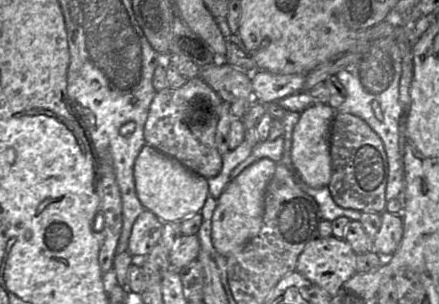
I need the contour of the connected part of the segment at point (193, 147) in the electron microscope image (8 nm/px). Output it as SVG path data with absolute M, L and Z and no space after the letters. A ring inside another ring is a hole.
M200 77L189 79L180 88L158 91L150 105L144 126L146 144L175 158L189 170L206 179L222 169L222 156L216 148L215 133L223 100Z

